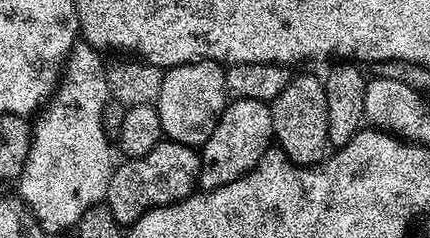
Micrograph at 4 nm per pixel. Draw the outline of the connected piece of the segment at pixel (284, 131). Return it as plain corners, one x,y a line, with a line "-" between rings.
307,73
300,77
299,74
292,76
285,91
281,91
281,95
277,95
270,106
274,140
294,165
318,165
328,156
329,107
325,103
325,87
318,76
310,77

